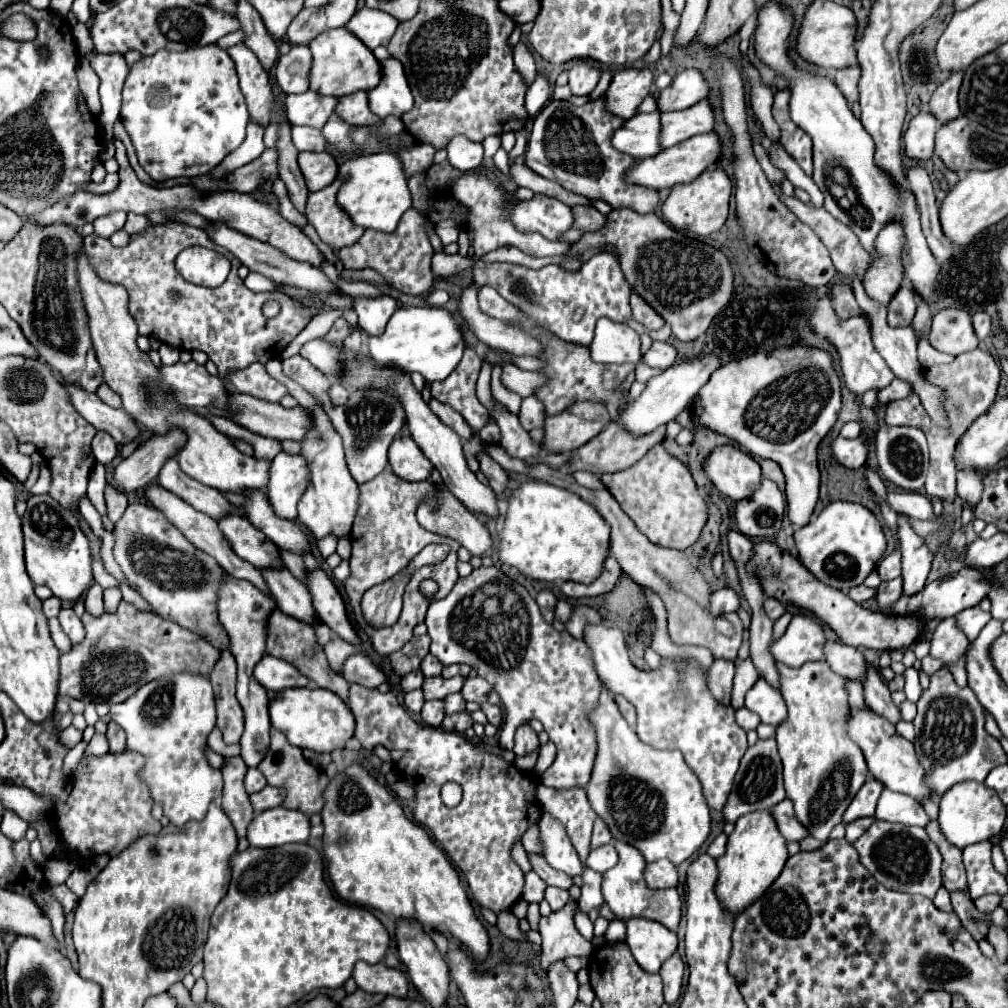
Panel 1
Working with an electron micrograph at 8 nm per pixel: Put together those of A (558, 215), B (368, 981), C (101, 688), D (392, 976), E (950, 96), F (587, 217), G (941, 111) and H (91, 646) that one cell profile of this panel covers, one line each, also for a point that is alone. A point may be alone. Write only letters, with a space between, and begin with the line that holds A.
A
B D
C H
E G
F

